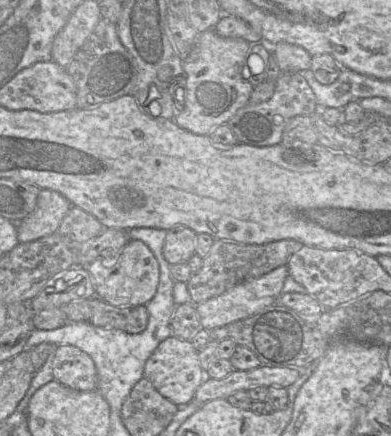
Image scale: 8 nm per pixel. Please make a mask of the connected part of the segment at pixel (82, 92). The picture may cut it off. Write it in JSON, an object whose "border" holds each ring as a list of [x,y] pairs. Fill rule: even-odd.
{"border":[[[101,18],[71,62],[64,68],[77,88],[77,108],[91,108],[123,95],[131,95],[136,83],[135,62],[120,41],[116,24],[104,18]]]}

